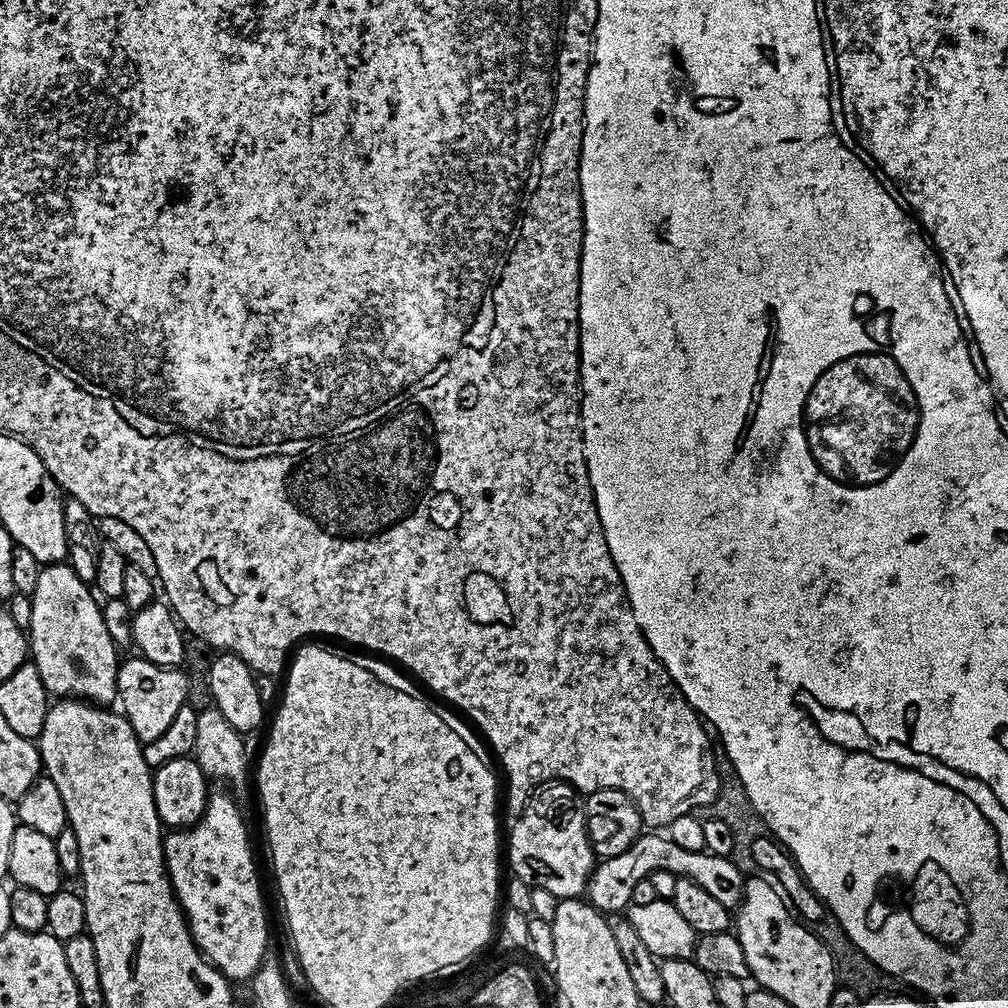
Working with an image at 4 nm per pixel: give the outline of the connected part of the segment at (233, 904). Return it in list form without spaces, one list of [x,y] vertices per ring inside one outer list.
[[[213,791],[209,795],[204,817],[197,824],[191,828],[169,831],[163,837],[164,866],[168,869],[168,880],[176,891],[176,900],[188,919],[188,929],[201,954],[229,982],[248,982],[269,955],[268,916],[264,913],[264,892],[260,889],[260,876],[256,873],[252,840],[248,837],[244,816],[239,806],[231,800],[233,797],[224,792]]]

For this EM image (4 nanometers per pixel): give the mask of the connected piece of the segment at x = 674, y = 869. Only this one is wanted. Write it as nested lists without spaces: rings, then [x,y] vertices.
[[[641,834],[625,852],[601,859],[593,867],[592,877],[588,879],[586,899],[599,912],[620,914],[631,905],[634,886],[638,886],[638,882],[649,879],[654,872],[669,872],[679,879],[698,882],[706,894],[711,894],[729,910],[735,910],[740,907],[740,899],[744,896],[746,876],[740,873],[734,861],[726,856],[715,856],[707,850],[682,850],[682,846],[676,845],[664,834]]]

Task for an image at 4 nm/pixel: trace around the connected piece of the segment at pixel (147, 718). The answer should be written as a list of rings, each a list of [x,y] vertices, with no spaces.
[[[143,658],[128,660],[116,670],[116,694],[123,716],[130,722],[141,745],[154,742],[174,722],[182,706],[188,703],[189,677],[180,668],[163,668]]]

